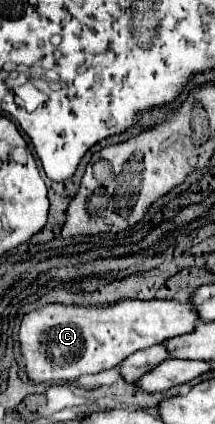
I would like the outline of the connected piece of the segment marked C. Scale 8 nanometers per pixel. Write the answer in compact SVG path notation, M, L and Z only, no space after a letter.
M120 300L106 306L46 304L22 318L18 340L24 370L36 384L70 382L84 374L116 368L136 350L150 348L168 338L192 332L198 316L190 304L172 300Z

